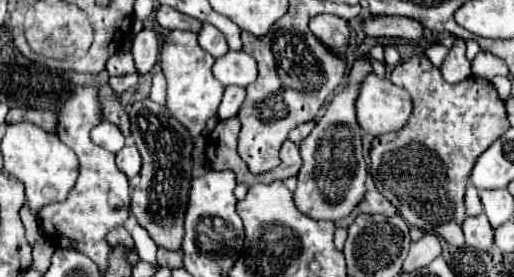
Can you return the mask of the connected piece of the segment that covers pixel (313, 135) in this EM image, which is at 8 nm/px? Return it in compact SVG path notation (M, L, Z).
M366 58L354 62L348 86L330 100L326 114L316 122L316 128L310 132L310 136L300 142L302 168L296 174L298 182L294 190L294 204L302 214L314 220L338 222L346 218L364 198L364 182L368 172L362 156L362 130L356 122L354 102L360 82L368 72L372 72L372 68Z

